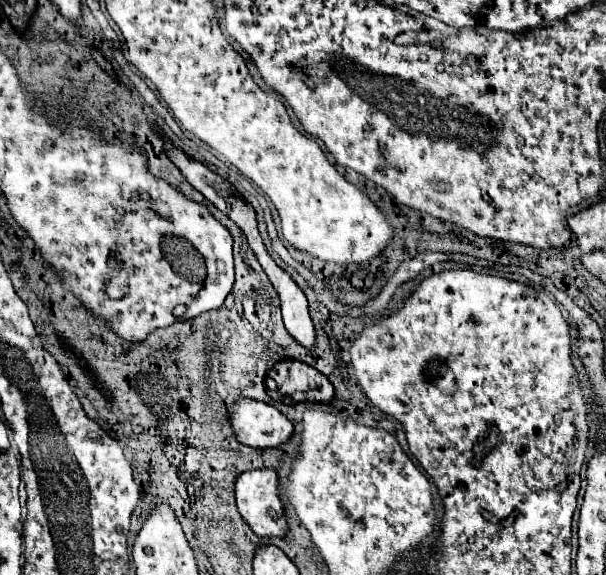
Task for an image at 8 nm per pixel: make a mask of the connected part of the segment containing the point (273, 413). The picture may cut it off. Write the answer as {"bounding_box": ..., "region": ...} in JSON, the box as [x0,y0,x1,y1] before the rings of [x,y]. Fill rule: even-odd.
{"bounding_box":[230,399,294,449],"region":[[[240,399],[230,411],[230,423],[238,441],[256,449],[280,447],[294,433],[294,425],[286,415],[274,405],[254,399]]]}

